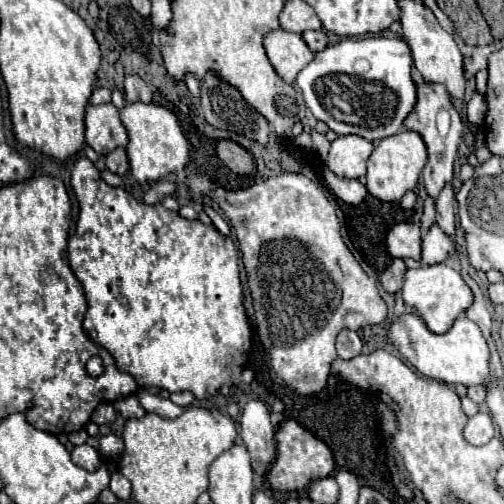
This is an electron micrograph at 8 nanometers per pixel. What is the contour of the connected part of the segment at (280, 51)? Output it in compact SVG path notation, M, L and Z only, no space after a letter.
M275 30L265 38L267 56L275 68L275 72L287 82L295 84L297 74L311 62L313 52L303 42L301 34L293 34L287 30Z

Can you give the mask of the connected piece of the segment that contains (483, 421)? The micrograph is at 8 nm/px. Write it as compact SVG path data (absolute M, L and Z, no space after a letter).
M485 410L471 416L465 426L465 440L473 446L487 444L493 438L493 434L495 434L495 426L493 426L489 412L485 412Z

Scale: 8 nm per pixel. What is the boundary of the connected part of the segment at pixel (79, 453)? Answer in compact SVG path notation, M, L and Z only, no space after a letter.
M81 444L81 446L75 446L75 450L71 452L71 460L81 466L83 470L87 472L95 472L103 466L103 460L99 456L99 452L95 448L91 448L89 444Z

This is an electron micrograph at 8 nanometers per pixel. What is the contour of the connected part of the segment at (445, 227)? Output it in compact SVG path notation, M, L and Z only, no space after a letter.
M447 184L443 188L443 192L439 194L439 198L435 200L437 204L437 226L451 238L455 240L455 212L453 212L453 188L451 184Z

